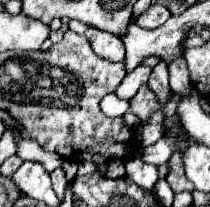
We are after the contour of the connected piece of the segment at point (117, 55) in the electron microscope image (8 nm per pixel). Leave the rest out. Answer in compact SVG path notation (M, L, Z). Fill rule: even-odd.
M70 20L68 26L70 26L70 30L76 30L90 40L96 56L100 56L104 60L112 60L112 62L124 60L124 42L118 36L104 32L104 30L98 30L98 28L92 28L88 24L82 24L78 20Z

